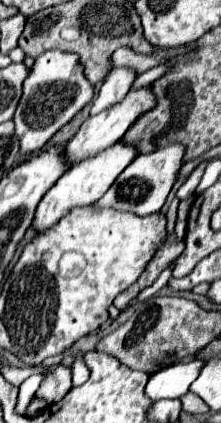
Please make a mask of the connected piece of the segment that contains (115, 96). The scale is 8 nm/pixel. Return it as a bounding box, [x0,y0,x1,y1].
[91,68,135,116]

